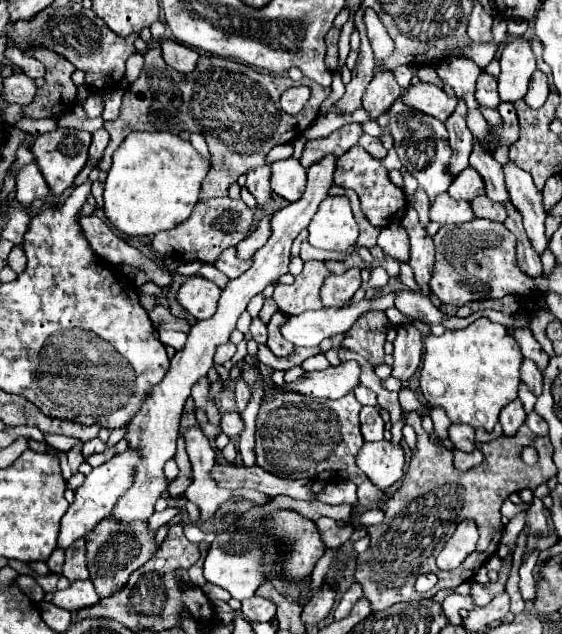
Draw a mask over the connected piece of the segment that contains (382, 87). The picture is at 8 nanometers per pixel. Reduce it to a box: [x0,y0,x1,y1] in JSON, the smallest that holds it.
[363,70,401,120]

